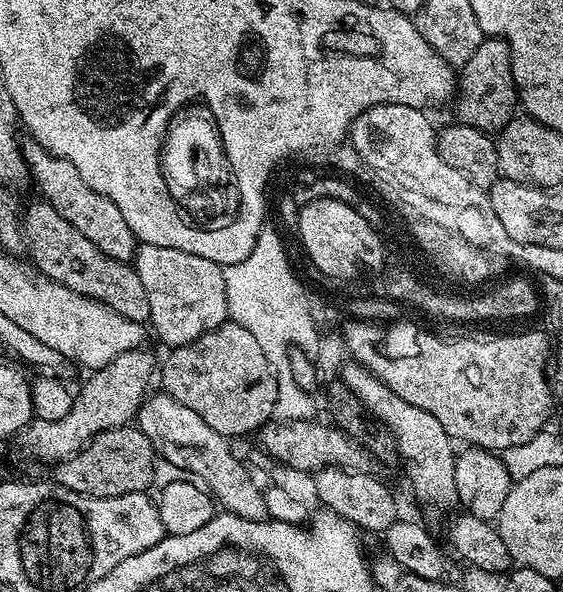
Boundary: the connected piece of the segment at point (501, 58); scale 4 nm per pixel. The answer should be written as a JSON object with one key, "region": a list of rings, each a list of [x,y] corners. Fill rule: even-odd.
{"region":[[[485,36],[478,51],[474,51],[474,55],[470,55],[470,59],[459,70],[458,92],[454,97],[455,105],[455,120],[459,124],[480,129],[489,135],[506,127],[508,120],[517,112],[518,98],[510,47],[500,37]]]}

